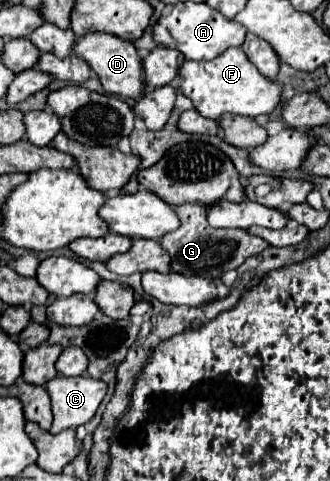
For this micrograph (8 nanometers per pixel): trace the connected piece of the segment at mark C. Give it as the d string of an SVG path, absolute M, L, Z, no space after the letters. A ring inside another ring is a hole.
M87 374L77 378L57 376L47 382L47 392L51 396L55 416L49 432L59 434L67 428L77 428L93 418L107 394L107 384L97 378L89 378Z

